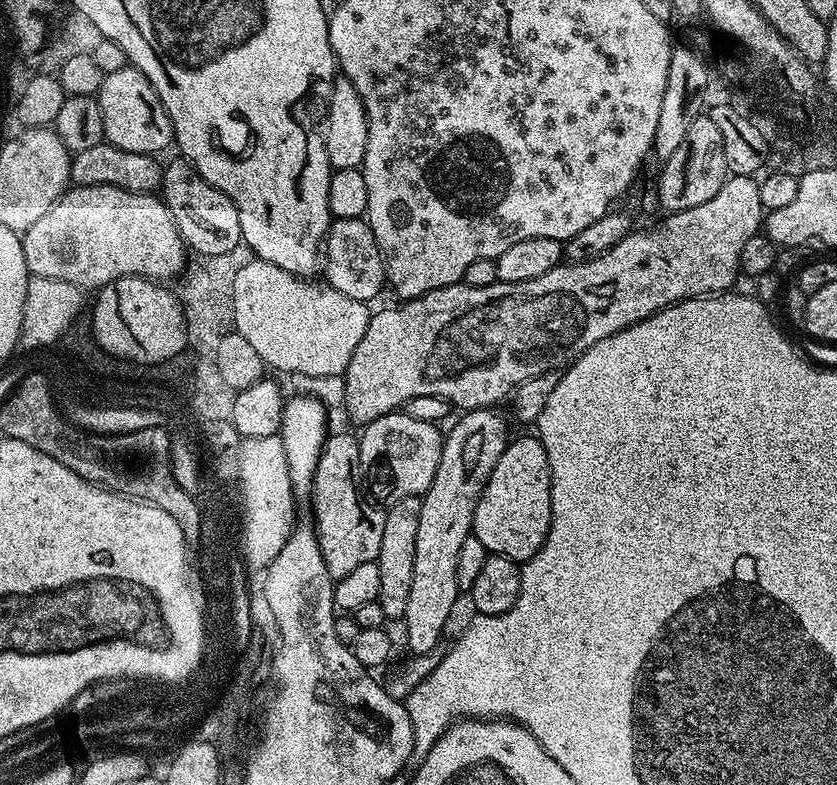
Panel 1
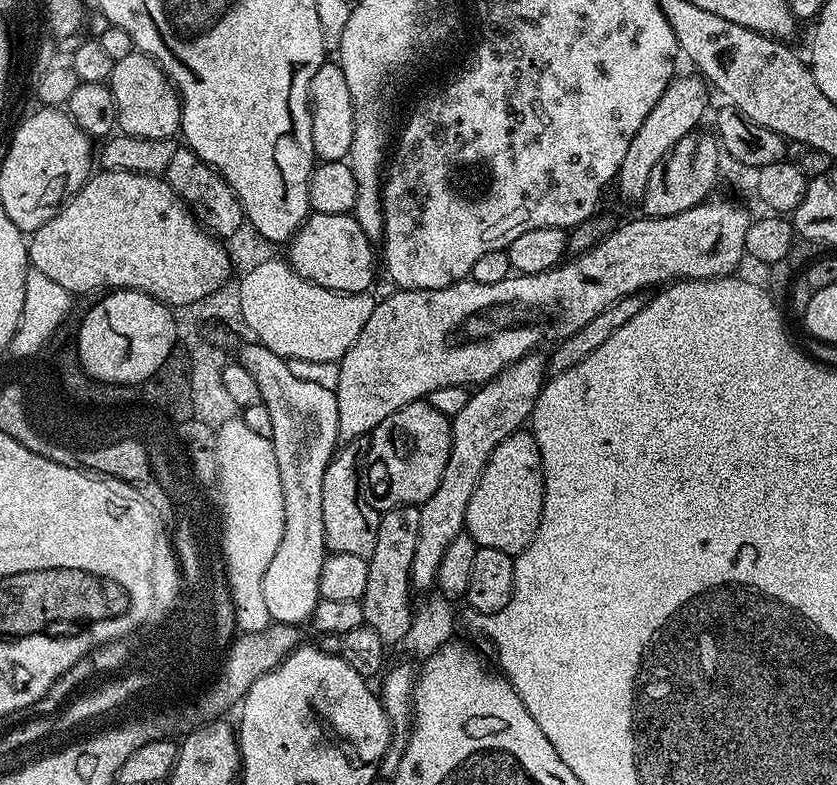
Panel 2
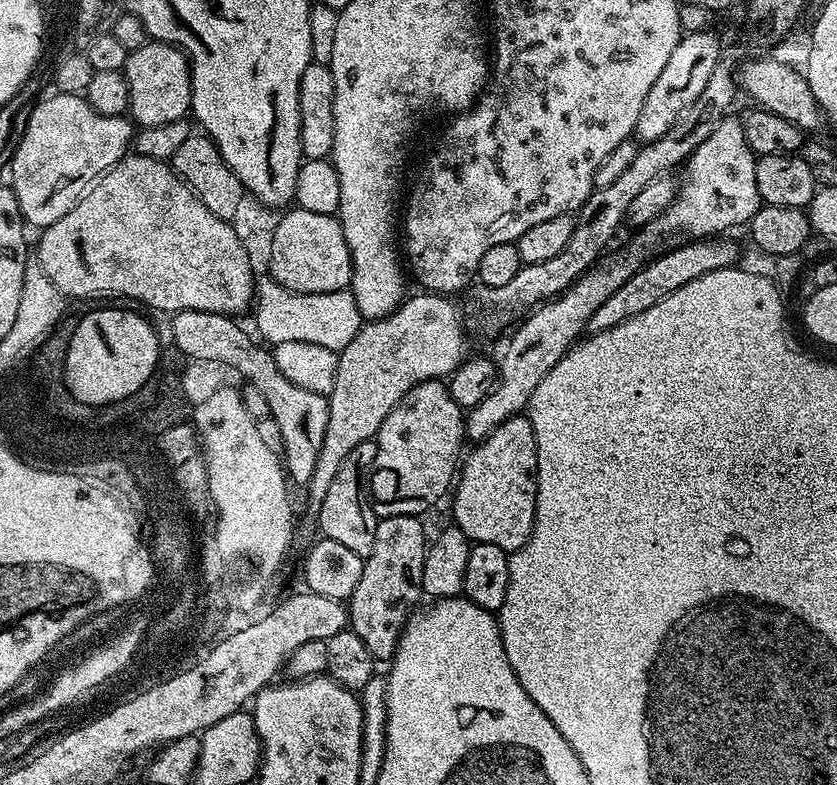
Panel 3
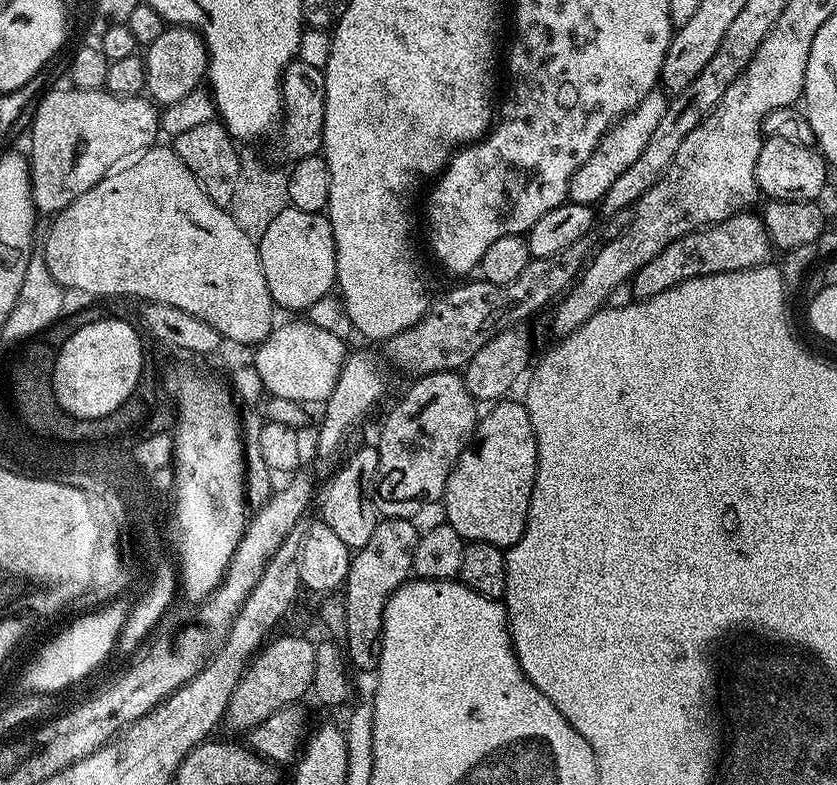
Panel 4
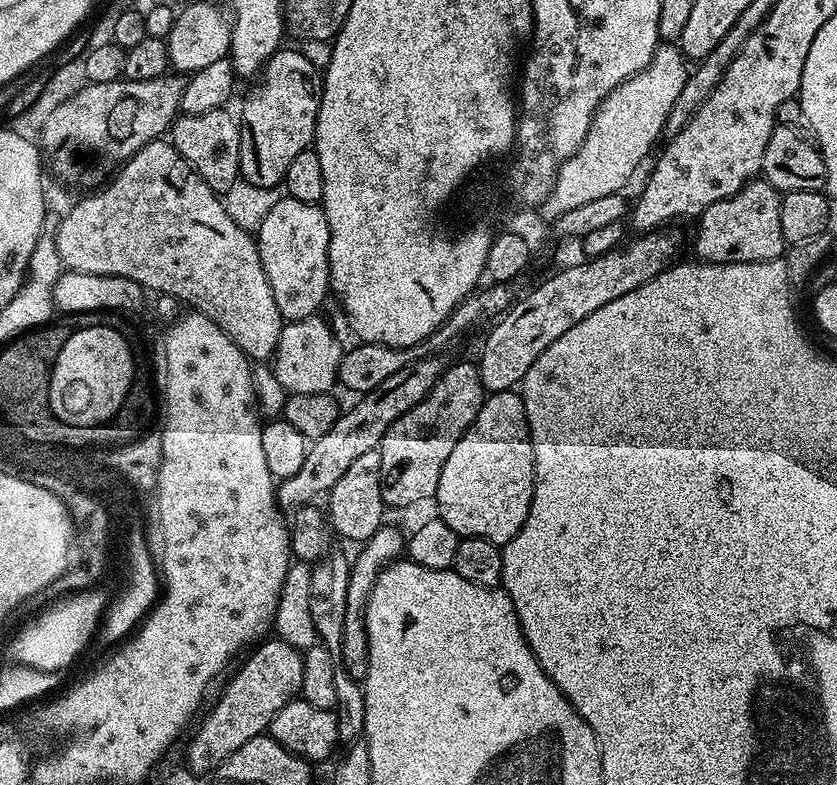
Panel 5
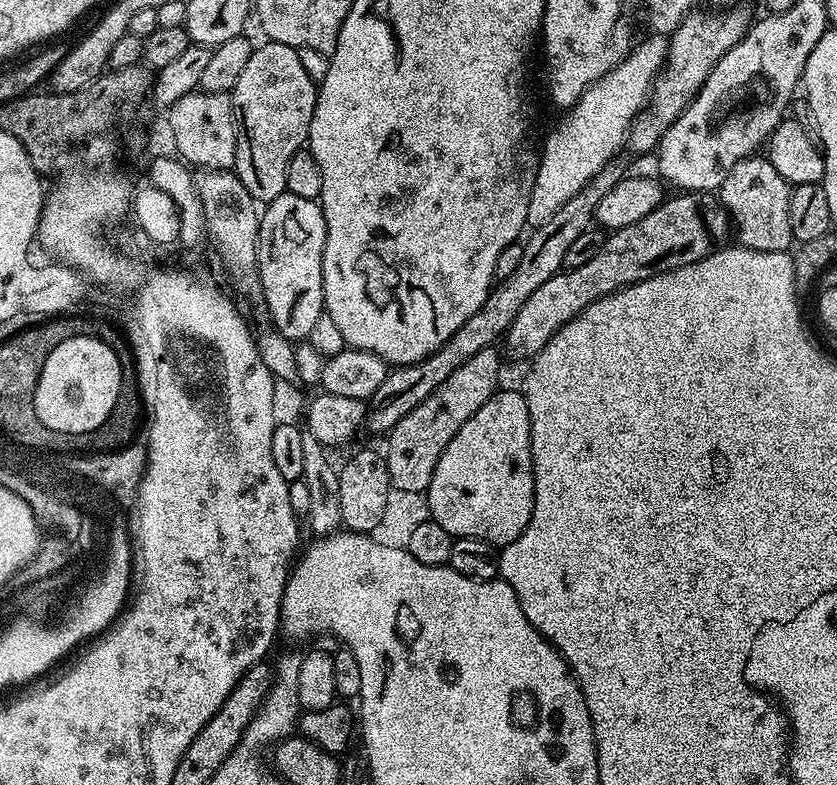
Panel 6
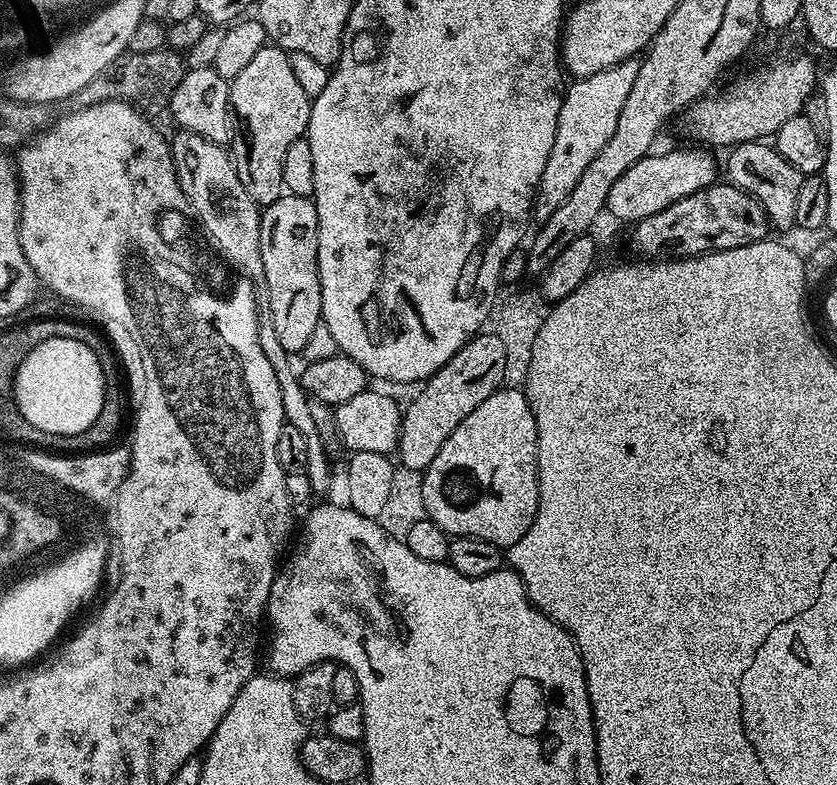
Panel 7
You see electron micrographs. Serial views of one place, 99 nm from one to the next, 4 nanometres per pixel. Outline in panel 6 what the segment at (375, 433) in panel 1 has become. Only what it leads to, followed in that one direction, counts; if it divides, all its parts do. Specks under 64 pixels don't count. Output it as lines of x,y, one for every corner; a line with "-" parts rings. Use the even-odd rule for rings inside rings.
495,347
478,350
470,362
462,362
430,398
414,406
414,410
387,433
386,459
393,489
427,493
430,478
434,478
434,466
438,466
442,450
450,446
450,438
454,438
454,434
458,434
458,430
462,430
462,426
466,426
474,413
498,391
500,356
496,351

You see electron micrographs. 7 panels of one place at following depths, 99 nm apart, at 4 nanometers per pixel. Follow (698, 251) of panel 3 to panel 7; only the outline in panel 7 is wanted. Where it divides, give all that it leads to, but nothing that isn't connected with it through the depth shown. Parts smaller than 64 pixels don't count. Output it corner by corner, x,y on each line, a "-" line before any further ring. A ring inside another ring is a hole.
748,140
744,144
735,145
727,156
727,179
737,188
755,196
763,206
773,229
791,229
796,223
794,206
798,202
798,189
802,186
805,173
799,172
790,162
786,162
786,158
778,154
778,150
771,143
759,140

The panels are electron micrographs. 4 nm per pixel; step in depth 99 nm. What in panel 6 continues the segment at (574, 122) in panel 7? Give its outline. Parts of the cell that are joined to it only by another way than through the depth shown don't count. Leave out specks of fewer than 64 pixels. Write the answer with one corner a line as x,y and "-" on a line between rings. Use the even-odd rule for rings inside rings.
653,32
645,40
631,45
622,63
592,83
580,95
560,124
549,134
537,161
534,190
528,207
528,224
541,225
562,208
579,190
610,161
627,143
628,131
637,114
647,105
656,75
668,60
669,37

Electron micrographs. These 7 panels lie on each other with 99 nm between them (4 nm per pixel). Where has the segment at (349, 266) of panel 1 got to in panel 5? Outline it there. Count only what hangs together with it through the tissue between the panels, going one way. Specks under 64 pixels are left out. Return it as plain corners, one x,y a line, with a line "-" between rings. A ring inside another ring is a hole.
285,195
263,218
262,224
254,236
256,248
260,252
262,270
266,270
266,278
270,282
270,290
274,290
274,302
278,302
278,310
285,321
296,321
315,317
320,311
320,303
324,295
329,295
328,279
328,219
320,204
298,202
293,196

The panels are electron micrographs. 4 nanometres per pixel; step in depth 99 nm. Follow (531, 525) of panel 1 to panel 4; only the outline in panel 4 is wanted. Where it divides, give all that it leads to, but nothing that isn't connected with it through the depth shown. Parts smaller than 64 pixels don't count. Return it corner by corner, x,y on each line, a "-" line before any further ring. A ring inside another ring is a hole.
505,398
493,403
488,413
479,417
472,441
461,454
446,482
443,504
447,514
447,523
465,542
477,540
490,542
502,549
509,549
522,538
528,521
528,507
536,481
536,435
530,422
528,409
519,399

